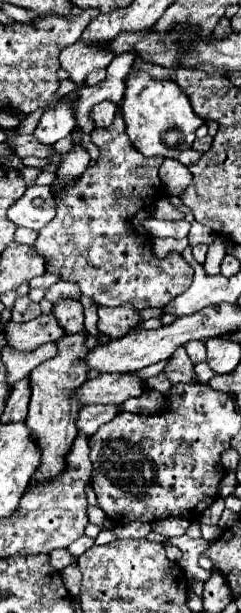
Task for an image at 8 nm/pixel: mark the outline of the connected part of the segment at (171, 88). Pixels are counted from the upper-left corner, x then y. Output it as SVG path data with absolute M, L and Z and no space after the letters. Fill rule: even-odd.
M131 72L125 80L125 96L123 96L123 118L127 124L127 136L131 144L143 156L163 156L177 158L179 152L191 148L195 140L195 130L203 124L203 120L193 112L189 98L179 90L173 80L153 80L149 74ZM173 132L173 146L165 142L165 134Z

